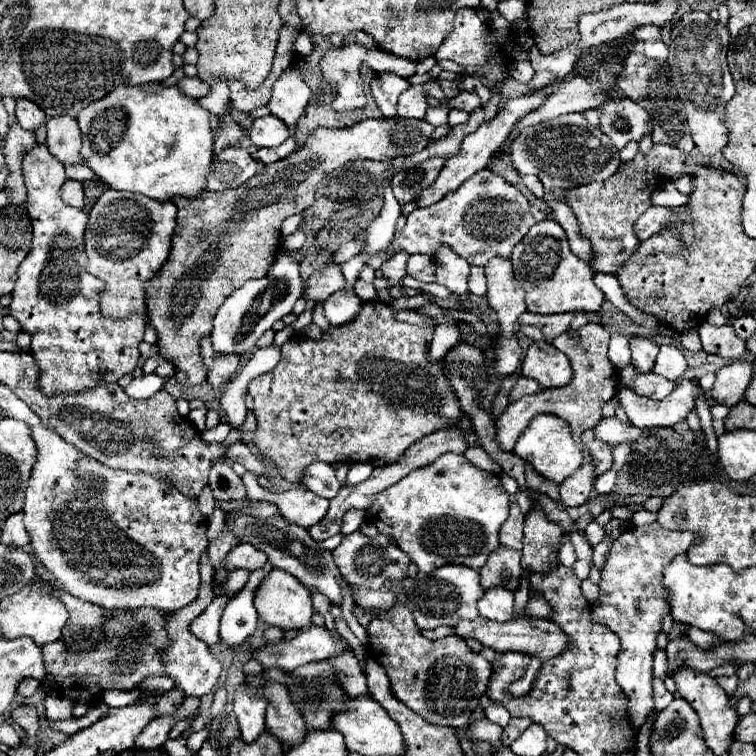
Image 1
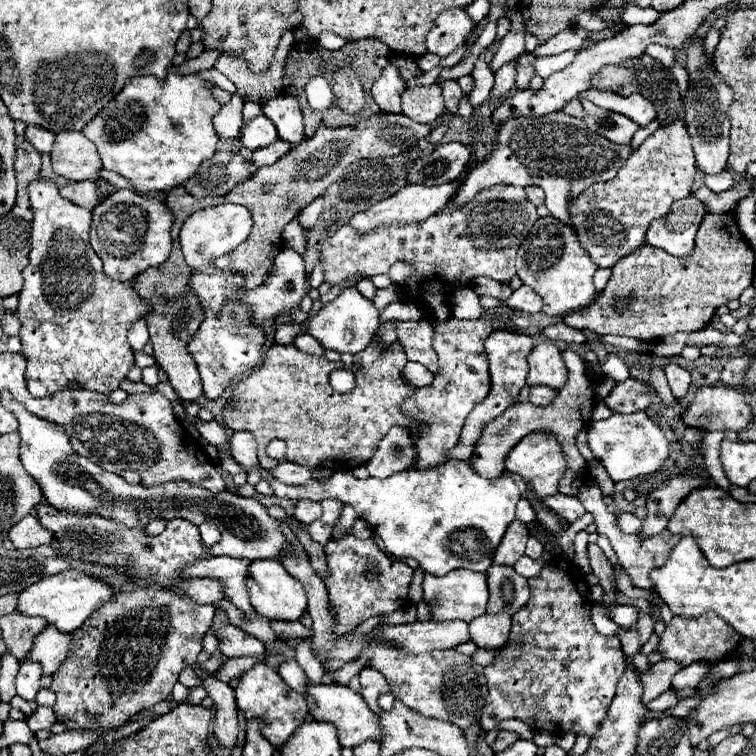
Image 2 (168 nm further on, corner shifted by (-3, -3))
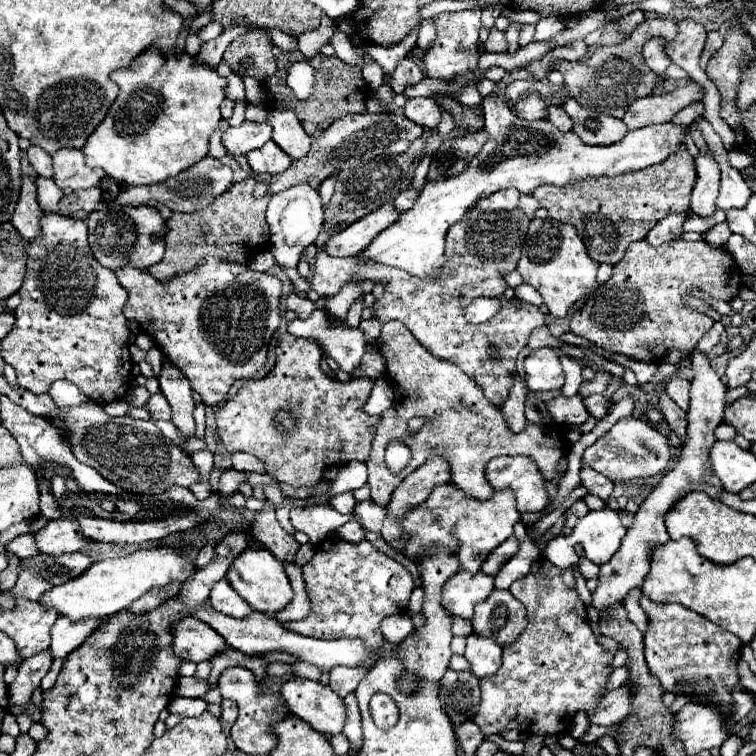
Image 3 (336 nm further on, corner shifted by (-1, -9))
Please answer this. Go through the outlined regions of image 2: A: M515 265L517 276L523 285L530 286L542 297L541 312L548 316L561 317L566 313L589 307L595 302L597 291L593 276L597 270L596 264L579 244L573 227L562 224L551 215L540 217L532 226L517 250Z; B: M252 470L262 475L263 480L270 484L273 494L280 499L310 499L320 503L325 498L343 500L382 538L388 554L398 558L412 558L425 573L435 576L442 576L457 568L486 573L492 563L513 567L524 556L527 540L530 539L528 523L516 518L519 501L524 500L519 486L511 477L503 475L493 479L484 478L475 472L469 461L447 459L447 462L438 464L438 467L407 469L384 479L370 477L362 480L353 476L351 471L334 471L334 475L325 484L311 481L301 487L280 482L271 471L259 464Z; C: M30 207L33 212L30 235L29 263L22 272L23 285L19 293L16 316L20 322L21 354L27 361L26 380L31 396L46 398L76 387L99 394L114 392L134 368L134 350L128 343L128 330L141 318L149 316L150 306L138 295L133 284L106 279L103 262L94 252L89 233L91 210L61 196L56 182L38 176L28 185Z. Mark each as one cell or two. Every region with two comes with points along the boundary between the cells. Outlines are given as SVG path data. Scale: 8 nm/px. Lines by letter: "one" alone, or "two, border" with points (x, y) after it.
A: one
B: two, border (515, 517), (507, 526), (493, 553), (491, 560), (493, 562)
C: one

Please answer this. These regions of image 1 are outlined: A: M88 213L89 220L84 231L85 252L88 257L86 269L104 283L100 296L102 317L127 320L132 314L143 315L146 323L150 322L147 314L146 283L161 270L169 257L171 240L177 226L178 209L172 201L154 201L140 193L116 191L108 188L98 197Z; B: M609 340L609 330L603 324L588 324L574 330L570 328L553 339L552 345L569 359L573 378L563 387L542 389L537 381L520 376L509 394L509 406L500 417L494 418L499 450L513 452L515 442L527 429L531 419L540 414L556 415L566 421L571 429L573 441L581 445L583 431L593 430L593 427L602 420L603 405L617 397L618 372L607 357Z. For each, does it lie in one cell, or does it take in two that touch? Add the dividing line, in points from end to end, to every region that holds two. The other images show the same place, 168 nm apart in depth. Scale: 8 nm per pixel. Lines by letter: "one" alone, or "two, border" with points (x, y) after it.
A: one
B: two, border (542, 389), (526, 394), (510, 402)

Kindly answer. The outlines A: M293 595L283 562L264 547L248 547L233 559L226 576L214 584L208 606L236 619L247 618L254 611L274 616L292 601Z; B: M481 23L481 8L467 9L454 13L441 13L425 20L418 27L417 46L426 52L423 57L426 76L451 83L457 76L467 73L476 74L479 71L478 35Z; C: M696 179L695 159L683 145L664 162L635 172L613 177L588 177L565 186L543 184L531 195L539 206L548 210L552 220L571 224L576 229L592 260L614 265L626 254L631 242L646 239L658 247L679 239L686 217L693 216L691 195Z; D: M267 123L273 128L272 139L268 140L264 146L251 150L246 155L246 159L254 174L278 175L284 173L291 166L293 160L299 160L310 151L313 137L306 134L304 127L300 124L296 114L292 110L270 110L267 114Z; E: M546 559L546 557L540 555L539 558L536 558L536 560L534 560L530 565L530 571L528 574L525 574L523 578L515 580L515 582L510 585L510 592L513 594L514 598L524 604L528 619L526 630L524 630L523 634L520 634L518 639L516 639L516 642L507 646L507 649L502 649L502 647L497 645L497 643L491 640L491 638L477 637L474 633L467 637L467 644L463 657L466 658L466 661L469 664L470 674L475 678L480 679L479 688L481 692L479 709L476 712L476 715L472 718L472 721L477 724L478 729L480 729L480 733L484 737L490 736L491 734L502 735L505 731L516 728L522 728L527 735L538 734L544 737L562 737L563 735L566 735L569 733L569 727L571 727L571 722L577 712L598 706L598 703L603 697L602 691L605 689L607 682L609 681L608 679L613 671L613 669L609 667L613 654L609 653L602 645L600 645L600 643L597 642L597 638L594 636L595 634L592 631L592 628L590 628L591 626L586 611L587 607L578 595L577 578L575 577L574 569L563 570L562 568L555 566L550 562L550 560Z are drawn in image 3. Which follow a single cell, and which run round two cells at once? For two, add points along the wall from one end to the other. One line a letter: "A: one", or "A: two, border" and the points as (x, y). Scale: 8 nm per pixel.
A: two, border (225, 576), (228, 584), (255, 610)
B: two, border (431, 18), (434, 36), (425, 51)
C: two, border (690, 211), (685, 213), (669, 213), (645, 235), (645, 238)
D: two, border (272, 139), (282, 150), (292, 161)
E: two, border (503, 649), (501, 651), (501, 662), (497, 670), (490, 676), (480, 679)

